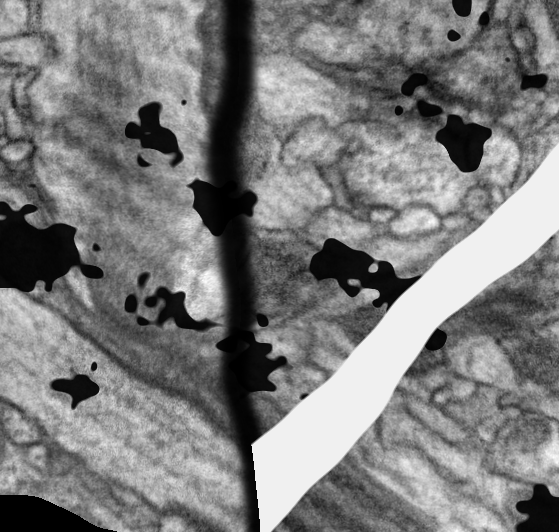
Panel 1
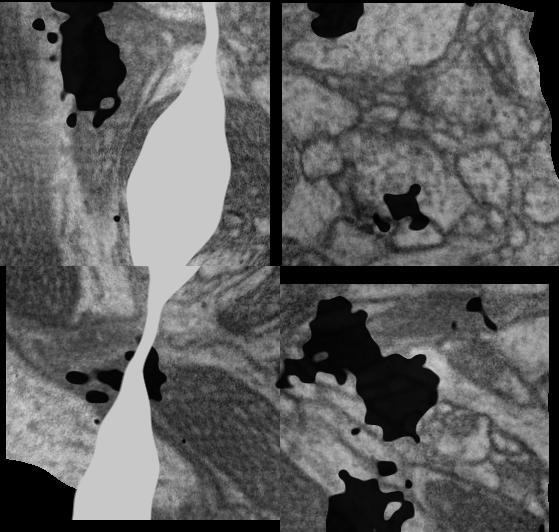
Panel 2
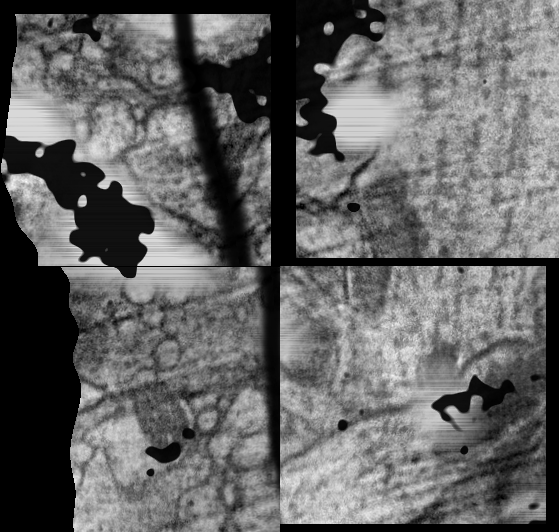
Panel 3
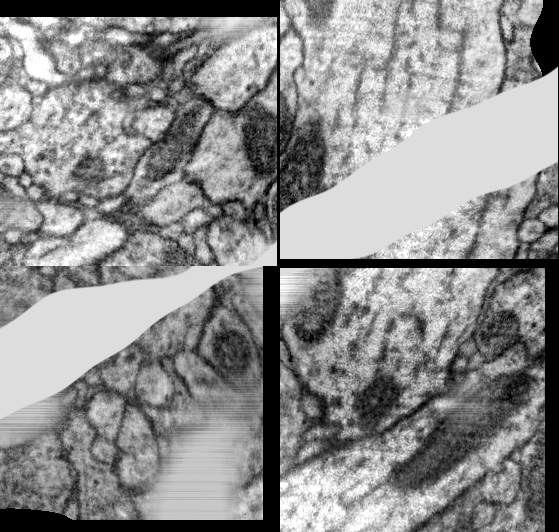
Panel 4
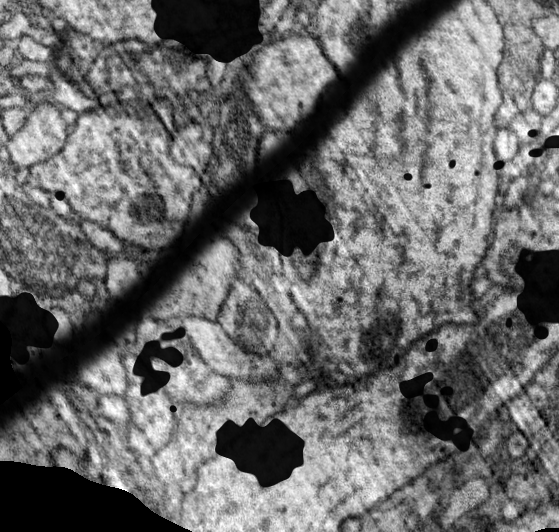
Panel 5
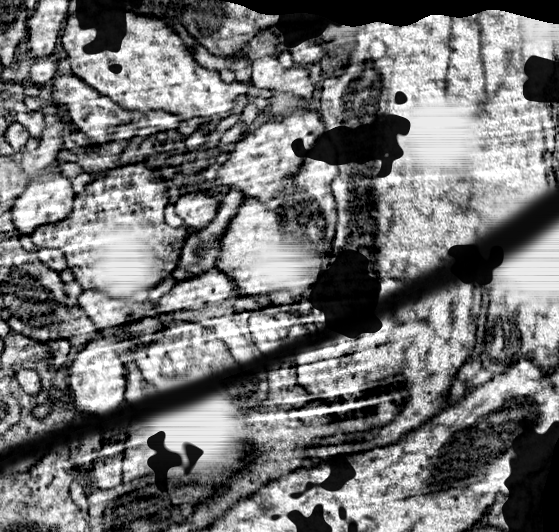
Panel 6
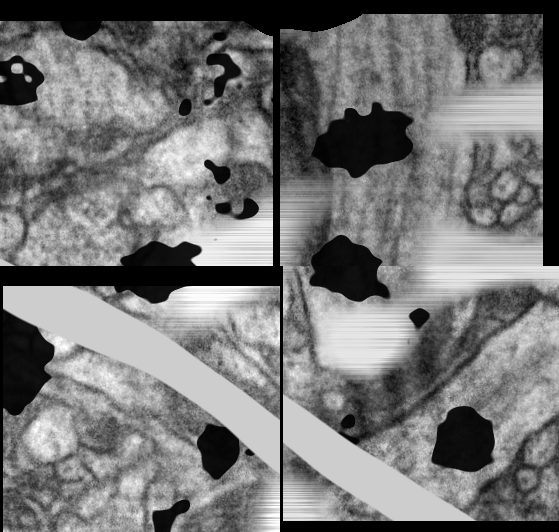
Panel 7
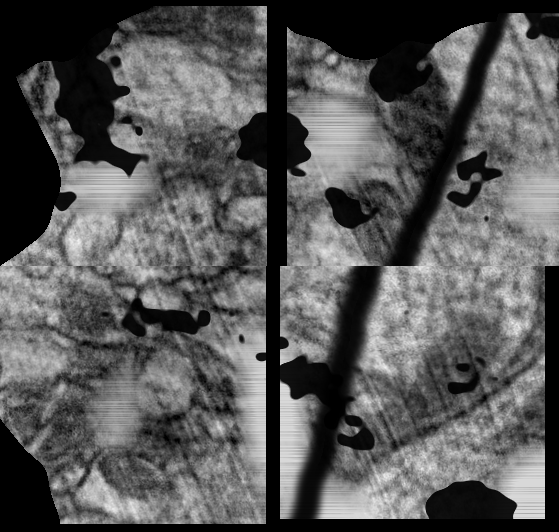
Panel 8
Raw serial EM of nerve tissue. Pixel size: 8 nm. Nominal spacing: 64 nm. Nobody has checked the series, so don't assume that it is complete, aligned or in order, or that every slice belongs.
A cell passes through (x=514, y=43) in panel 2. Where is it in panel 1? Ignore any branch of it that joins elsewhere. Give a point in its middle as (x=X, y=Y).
(x=553, y=58)

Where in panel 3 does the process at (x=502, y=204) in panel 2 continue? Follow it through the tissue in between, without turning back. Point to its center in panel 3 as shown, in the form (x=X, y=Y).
(x=112, y=125)

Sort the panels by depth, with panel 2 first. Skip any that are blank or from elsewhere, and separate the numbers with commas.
2, 1, 7, 8, 6, 4, 5, 3

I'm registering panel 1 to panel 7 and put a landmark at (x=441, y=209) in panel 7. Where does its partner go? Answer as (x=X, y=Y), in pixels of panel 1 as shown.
(x=63, y=145)

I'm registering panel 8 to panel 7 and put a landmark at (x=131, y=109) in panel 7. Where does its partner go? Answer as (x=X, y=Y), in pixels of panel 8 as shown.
(x=234, y=119)

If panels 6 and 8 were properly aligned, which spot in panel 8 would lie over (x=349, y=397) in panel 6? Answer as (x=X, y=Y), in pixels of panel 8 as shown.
(x=411, y=373)

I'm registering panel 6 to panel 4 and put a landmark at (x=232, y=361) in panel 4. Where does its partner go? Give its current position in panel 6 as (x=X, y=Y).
(x=245, y=395)

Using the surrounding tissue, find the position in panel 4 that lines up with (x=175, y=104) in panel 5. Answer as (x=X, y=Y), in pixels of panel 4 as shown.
(x=145, y=86)

